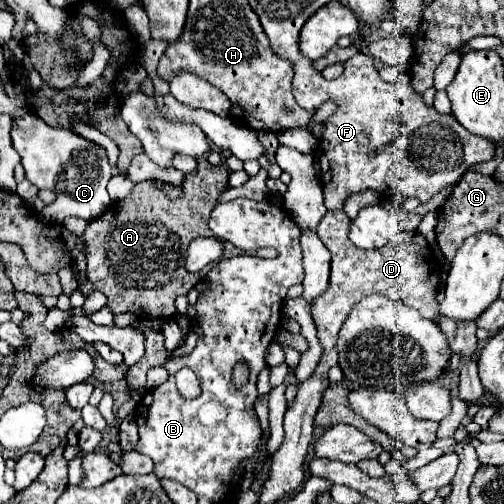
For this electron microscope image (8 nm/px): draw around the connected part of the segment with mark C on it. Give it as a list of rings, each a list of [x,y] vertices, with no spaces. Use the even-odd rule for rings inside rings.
[[[32,112],[14,120],[12,146],[22,158],[26,178],[38,188],[48,188],[56,192],[56,200],[50,206],[44,206],[38,216],[44,224],[62,224],[62,220],[68,216],[92,220],[98,218],[110,206],[112,200],[108,196],[106,186],[114,174],[106,150],[102,146],[82,138],[80,134],[68,128],[48,126]]]

